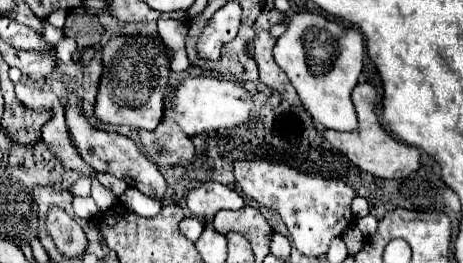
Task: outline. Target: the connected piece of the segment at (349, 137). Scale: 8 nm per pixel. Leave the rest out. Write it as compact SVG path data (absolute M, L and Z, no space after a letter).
M359 83L353 89L353 103L359 117L359 129L353 133L337 133L337 131L323 131L323 137L341 153L345 153L361 171L367 171L381 179L403 179L409 173L419 169L419 149L405 145L397 139L393 139L381 125L375 105L377 105L377 89L371 83Z

